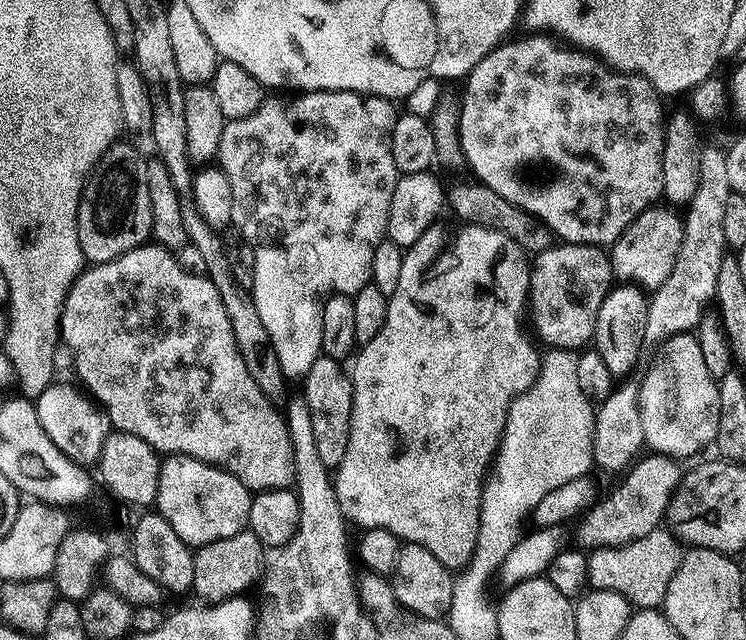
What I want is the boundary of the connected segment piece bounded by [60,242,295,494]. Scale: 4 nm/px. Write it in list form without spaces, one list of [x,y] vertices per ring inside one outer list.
[[[145,242],[139,248],[114,258],[109,264],[92,264],[85,267],[70,286],[64,299],[60,314],[60,339],[63,347],[66,346],[72,351],[72,364],[76,367],[77,376],[75,379],[83,385],[87,395],[99,405],[115,431],[142,438],[142,442],[149,444],[157,454],[189,456],[201,460],[204,464],[214,464],[217,468],[223,468],[225,472],[238,478],[238,482],[242,482],[242,486],[246,486],[253,494],[293,487],[294,458],[287,422],[281,409],[276,409],[277,405],[269,400],[266,394],[262,394],[258,382],[250,378],[250,370],[246,370],[246,362],[242,362],[238,342],[234,342],[234,330],[230,330],[230,318],[226,318],[226,309],[222,307],[222,298],[218,298],[218,290],[208,280],[207,275],[195,276],[184,272],[175,255],[161,244]]]

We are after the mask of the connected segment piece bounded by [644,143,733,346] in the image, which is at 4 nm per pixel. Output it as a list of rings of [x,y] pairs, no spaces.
[[[705,143],[698,158],[698,188],[688,199],[682,212],[684,233],[682,246],[678,250],[678,262],[670,270],[670,278],[662,282],[651,293],[646,314],[644,344],[659,346],[671,336],[691,333],[706,314],[704,308],[716,299],[718,286],[718,265],[725,256],[725,243],[722,238],[722,206],[730,195],[730,177],[726,175],[727,151],[716,144]]]

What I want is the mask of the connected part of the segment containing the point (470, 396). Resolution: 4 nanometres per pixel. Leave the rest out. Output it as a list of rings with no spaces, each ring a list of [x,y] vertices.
[[[464,224],[457,232],[451,232],[448,228],[440,227],[428,228],[426,234],[422,234],[422,238],[418,238],[418,242],[414,242],[411,248],[403,253],[404,261],[400,264],[396,285],[393,286],[392,292],[390,288],[388,296],[386,322],[382,322],[382,330],[378,330],[378,334],[374,334],[370,342],[363,344],[351,361],[350,442],[346,442],[346,458],[342,460],[340,467],[335,469],[334,485],[341,513],[346,521],[360,524],[361,529],[381,528],[394,534],[397,540],[404,544],[426,546],[426,550],[430,550],[430,554],[434,554],[434,558],[438,558],[442,566],[449,570],[463,570],[468,567],[474,554],[474,546],[478,542],[480,499],[496,454],[500,451],[500,440],[504,437],[508,411],[512,403],[535,384],[540,374],[542,352],[532,345],[533,337],[526,327],[526,309],[530,304],[530,260],[524,249],[519,248],[509,236],[493,228]]]

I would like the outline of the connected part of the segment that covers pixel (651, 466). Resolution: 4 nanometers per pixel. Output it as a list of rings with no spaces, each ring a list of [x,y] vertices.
[[[644,454],[639,457],[623,473],[620,485],[609,494],[605,500],[600,500],[596,505],[591,505],[592,510],[587,514],[584,521],[577,528],[574,540],[577,540],[579,547],[584,550],[594,548],[617,548],[623,544],[634,542],[638,538],[646,538],[646,534],[657,531],[665,523],[668,507],[672,501],[673,494],[676,493],[676,487],[680,485],[682,479],[681,461],[671,456],[661,456],[659,454]]]

